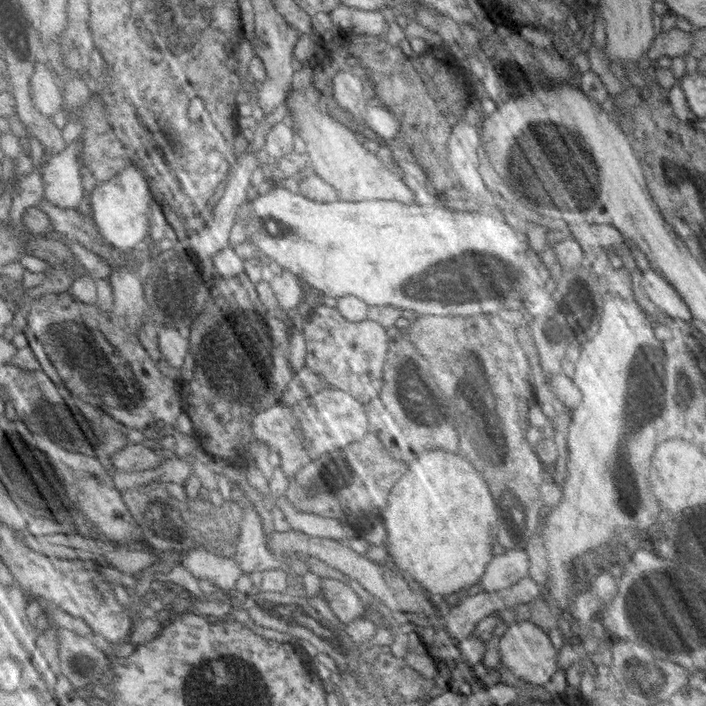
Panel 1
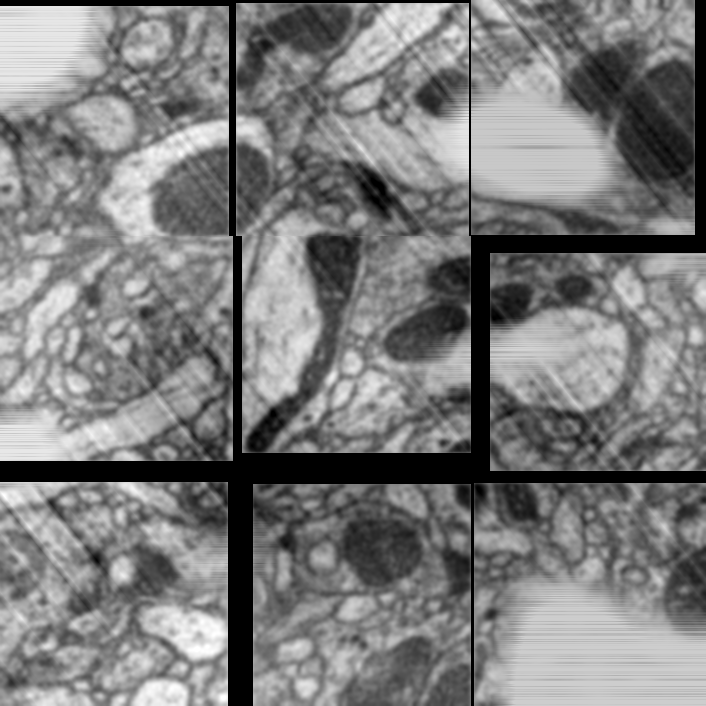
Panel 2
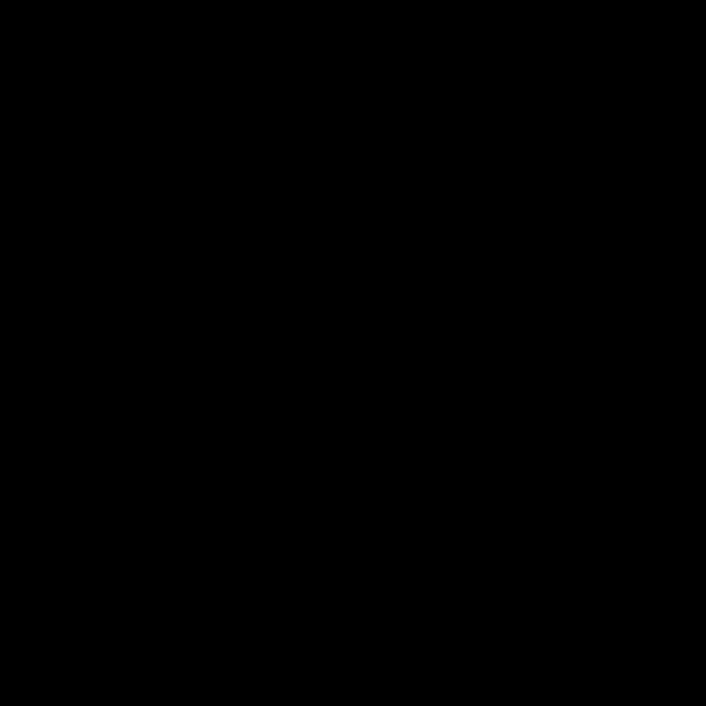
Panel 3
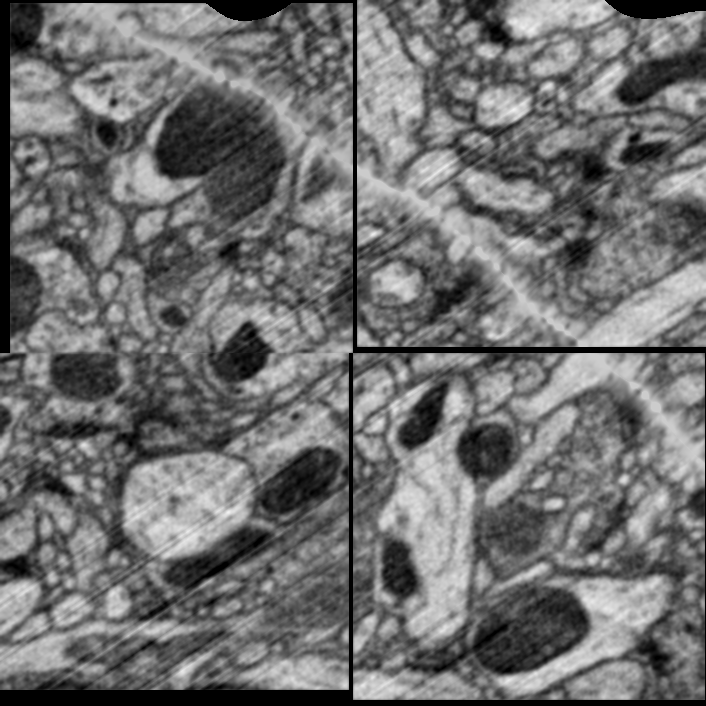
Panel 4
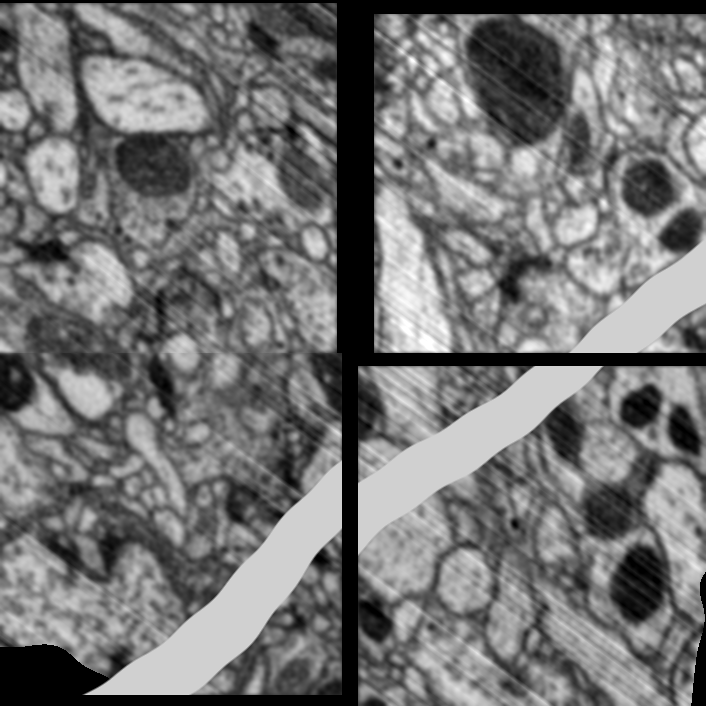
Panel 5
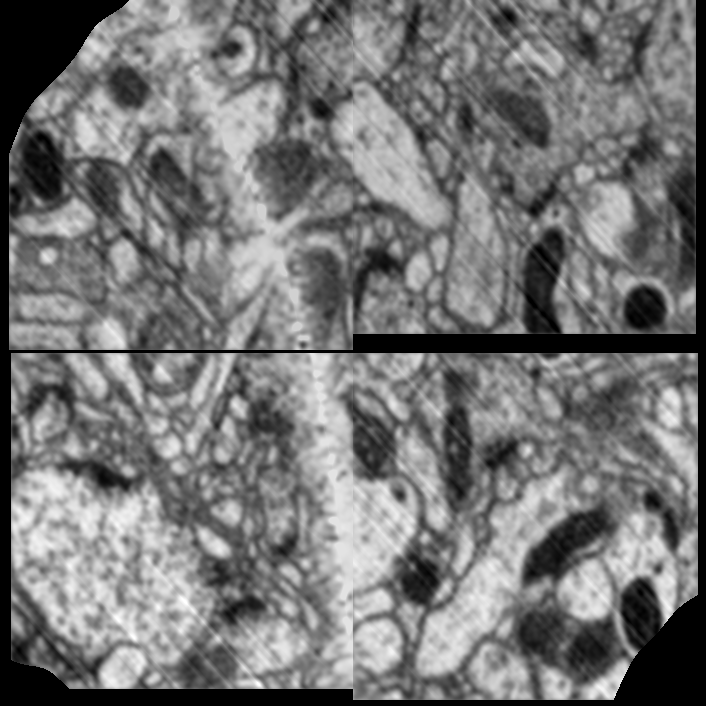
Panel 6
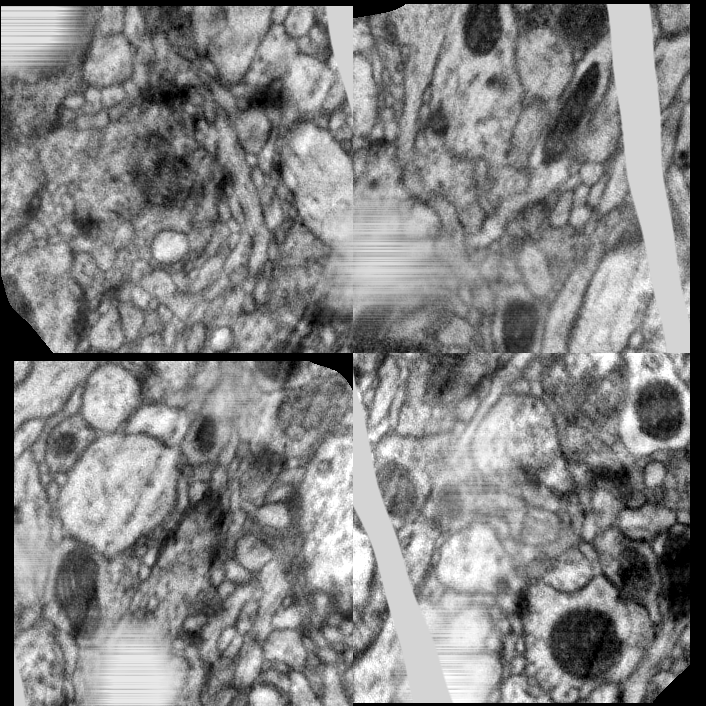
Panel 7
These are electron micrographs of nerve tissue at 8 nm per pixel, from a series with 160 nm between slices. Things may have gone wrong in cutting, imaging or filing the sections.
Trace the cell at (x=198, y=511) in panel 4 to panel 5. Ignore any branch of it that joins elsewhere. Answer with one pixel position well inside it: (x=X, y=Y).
(x=396, y=542)

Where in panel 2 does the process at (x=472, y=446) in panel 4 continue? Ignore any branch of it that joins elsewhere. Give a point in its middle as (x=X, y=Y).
(x=221, y=344)

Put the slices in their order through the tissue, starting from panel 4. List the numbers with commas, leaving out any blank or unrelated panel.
4, 2, 1, 6, 7, 5

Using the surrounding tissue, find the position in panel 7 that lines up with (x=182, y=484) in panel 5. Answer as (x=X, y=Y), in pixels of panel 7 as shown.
(x=249, y=588)

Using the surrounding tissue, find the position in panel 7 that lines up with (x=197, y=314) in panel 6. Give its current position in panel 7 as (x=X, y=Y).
(x=551, y=409)

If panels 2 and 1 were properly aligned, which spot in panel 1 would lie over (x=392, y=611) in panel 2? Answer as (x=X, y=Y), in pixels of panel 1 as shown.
(x=171, y=369)

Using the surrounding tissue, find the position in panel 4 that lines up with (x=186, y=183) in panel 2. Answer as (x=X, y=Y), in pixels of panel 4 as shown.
(x=543, y=635)

